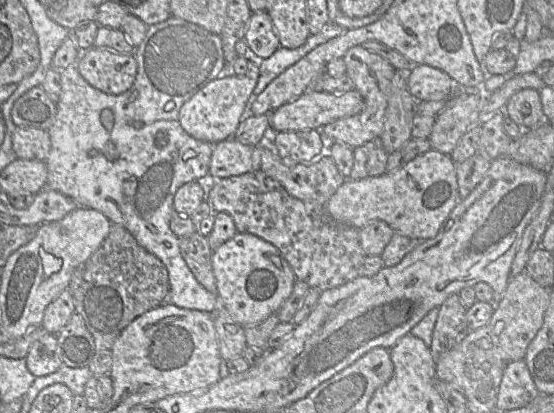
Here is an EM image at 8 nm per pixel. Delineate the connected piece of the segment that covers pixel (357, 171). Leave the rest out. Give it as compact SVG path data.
M375 138L354 149L354 163L350 180L378 176L386 172L389 153L383 148L381 140Z

